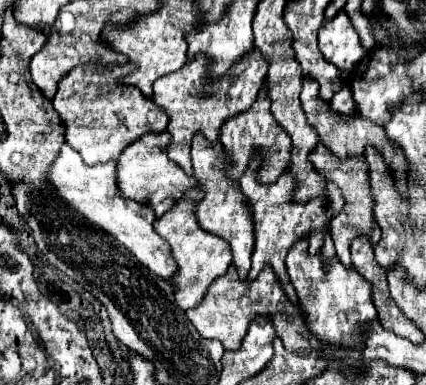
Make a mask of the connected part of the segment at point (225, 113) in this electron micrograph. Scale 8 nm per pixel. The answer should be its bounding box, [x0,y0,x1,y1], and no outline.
[152,50,266,174]

